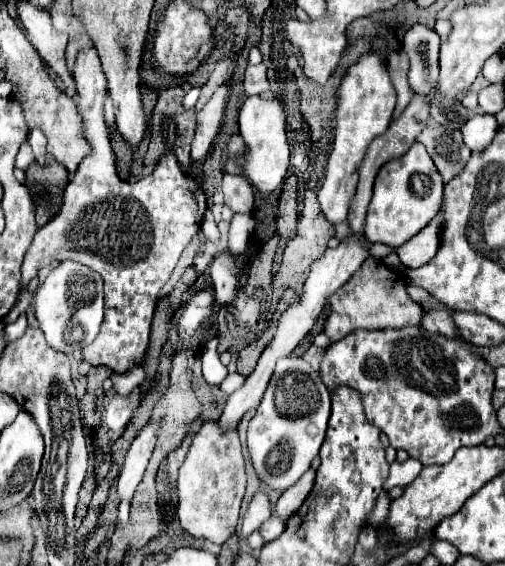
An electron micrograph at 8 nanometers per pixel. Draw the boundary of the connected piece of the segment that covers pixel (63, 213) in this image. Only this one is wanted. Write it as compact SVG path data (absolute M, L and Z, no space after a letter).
M95 47L79 53L73 69L73 77L77 83L75 101L83 117L83 135L91 143L93 153L79 163L79 169L65 191L65 199L63 199L61 211L57 213L57 219L51 219L51 223L47 223L35 233L35 239L21 265L19 289L23 291L27 283L37 275L37 271L53 261L73 259L95 269L105 283L105 319L101 323L99 335L91 345L87 345L81 351L81 355L83 355L83 361L87 361L89 365L105 365L113 373L127 373L129 369L143 365L145 361L149 337L151 337L151 321L157 307L159 291L171 277L183 247L199 231L201 217L207 209L207 201L205 201L203 189L181 171L177 159L173 159L171 155L165 155L165 159L161 159L155 171L147 175L147 179L139 179L137 183L121 181L119 175L115 173L115 155L107 139L107 129L103 119L103 113L105 113L103 107L107 99L107 81L105 81L101 59Z

